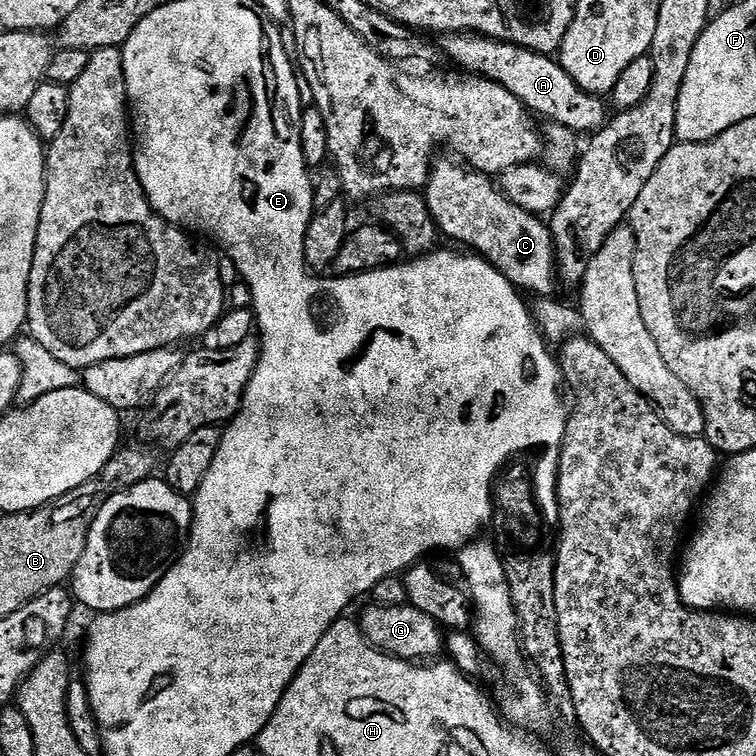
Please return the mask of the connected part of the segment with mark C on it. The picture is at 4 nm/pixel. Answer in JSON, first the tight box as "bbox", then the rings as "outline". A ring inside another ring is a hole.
{"bbox":[422,159,558,297],"outline":[[[451,159],[433,163],[428,183],[422,189],[437,229],[492,264],[518,290],[551,297],[558,285],[551,227],[545,221],[543,224],[537,213],[514,206],[484,173],[465,166],[459,159]]]}

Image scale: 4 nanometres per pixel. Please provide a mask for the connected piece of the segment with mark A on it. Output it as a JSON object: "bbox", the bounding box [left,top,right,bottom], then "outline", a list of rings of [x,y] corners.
{"bbox":[438,32,605,134],"outline":[[[450,32],[441,35],[438,40],[443,55],[457,64],[457,69],[474,76],[483,76],[485,80],[498,82],[506,86],[514,98],[524,103],[529,113],[537,117],[545,116],[553,125],[568,128],[573,134],[591,134],[604,127],[605,101],[599,96],[592,96],[568,74],[559,59],[542,52],[532,52],[529,48],[520,48],[516,44],[507,44],[489,36],[474,32]]]}

